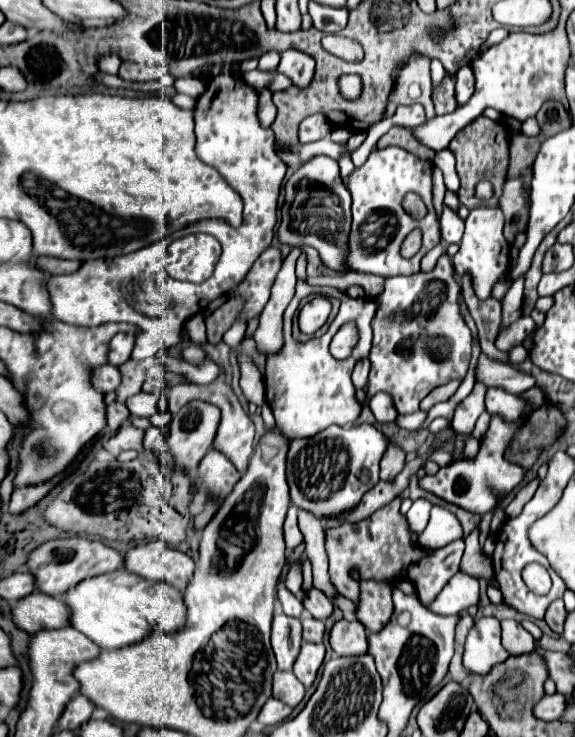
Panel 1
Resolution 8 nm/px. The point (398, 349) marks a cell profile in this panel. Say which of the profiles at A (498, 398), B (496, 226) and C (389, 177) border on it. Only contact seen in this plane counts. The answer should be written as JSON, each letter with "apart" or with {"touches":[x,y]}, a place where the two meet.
{"A":"apart","B":{"touches":[453,266]},"C":{"touches":[402,274]}}

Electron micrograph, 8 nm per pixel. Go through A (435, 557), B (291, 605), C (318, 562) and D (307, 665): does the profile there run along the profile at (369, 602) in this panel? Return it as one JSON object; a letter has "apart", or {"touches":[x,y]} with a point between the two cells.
{"A":{"touches":[376,580]},"B":"apart","C":"apart","D":"apart"}

